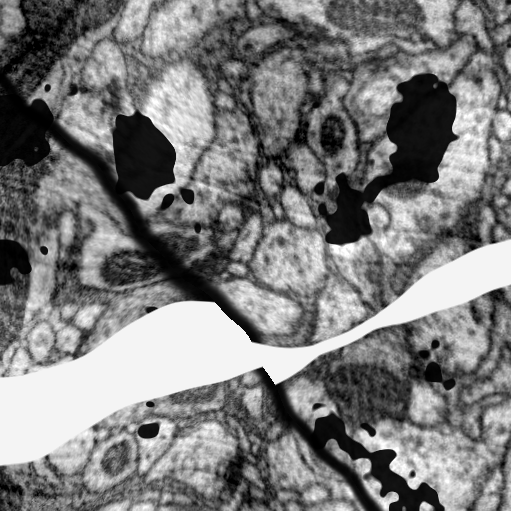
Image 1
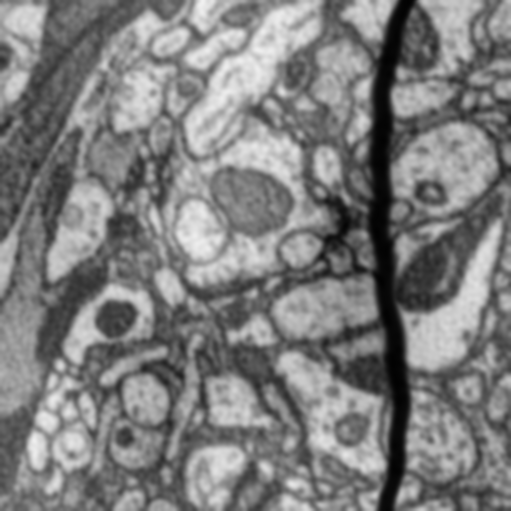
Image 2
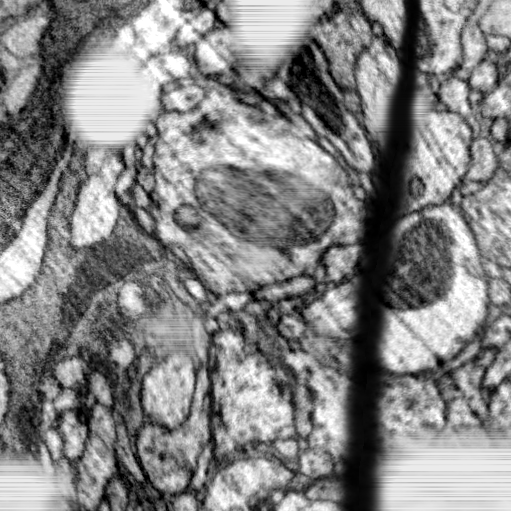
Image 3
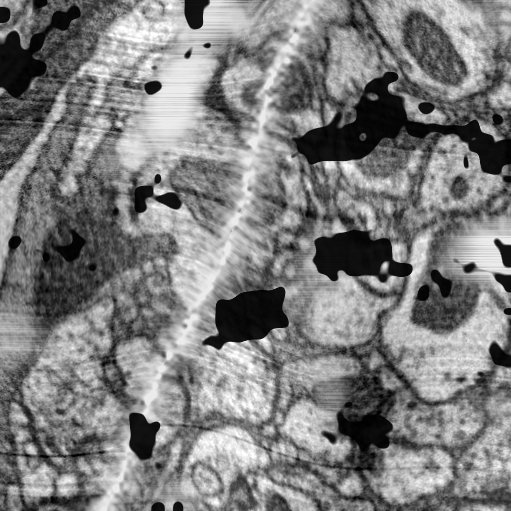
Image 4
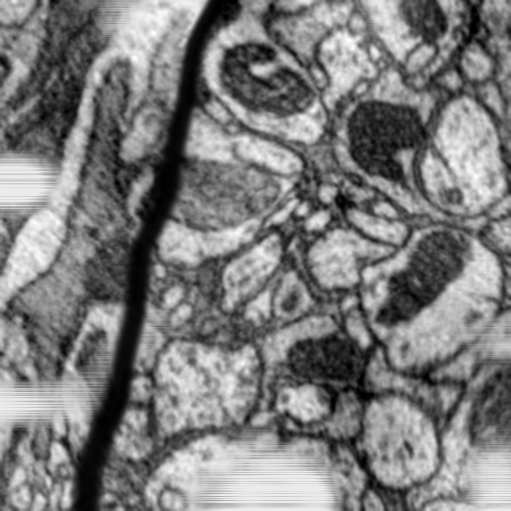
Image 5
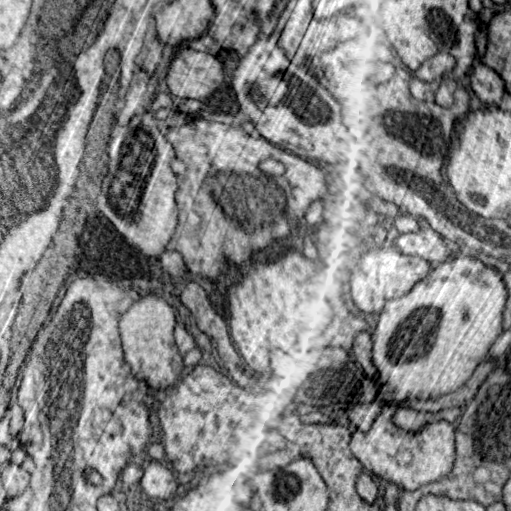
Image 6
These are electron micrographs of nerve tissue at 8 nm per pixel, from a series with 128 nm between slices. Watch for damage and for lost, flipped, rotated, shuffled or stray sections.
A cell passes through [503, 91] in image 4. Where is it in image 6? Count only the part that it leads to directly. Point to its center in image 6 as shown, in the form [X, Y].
[488, 86]

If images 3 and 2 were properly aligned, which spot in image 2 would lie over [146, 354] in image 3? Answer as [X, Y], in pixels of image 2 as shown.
[125, 356]

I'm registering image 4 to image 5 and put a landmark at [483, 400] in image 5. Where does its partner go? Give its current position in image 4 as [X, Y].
[501, 425]

